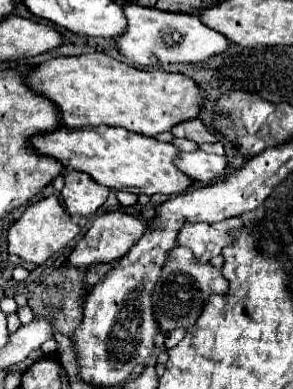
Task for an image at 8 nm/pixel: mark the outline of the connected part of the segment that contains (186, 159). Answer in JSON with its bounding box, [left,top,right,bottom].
[176,151,230,185]

